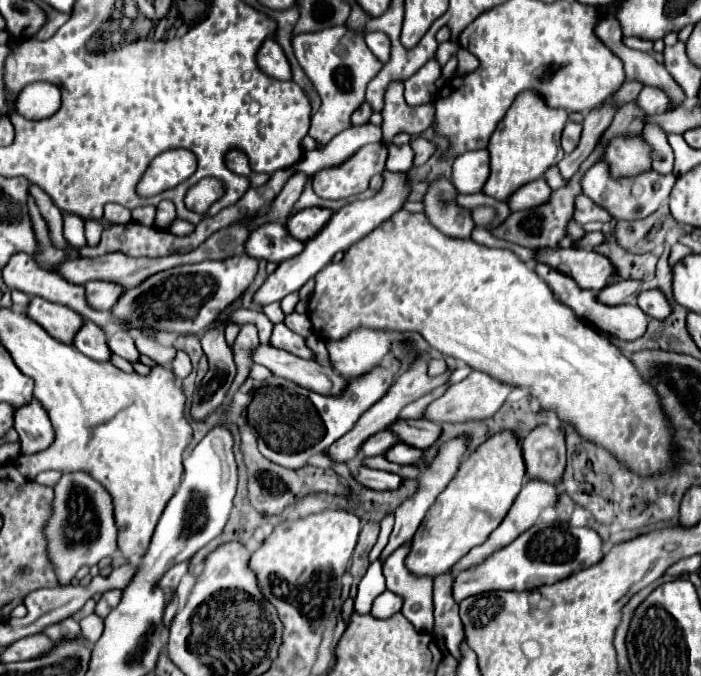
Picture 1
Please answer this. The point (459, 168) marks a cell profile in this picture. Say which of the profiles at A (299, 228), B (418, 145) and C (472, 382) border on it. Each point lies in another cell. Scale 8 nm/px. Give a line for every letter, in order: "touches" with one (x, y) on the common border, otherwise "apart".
A: apart
B: apart
C: apart

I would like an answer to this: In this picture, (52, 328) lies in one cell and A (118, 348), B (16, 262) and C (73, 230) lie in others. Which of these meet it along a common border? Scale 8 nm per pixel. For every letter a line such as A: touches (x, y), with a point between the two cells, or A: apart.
A: apart
B: touches (61, 305)
C: apart

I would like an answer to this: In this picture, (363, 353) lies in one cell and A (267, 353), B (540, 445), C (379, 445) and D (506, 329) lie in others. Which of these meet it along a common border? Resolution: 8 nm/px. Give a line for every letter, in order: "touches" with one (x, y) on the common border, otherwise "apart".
A: touches (337, 372)
B: apart
C: apart
D: touches (358, 329)

